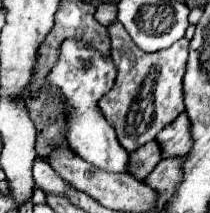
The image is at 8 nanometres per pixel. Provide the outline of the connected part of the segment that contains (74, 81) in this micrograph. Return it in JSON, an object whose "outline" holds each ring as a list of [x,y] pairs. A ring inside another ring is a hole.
{"outline":[[[66,39],[62,43],[60,59],[48,73],[46,81],[52,89],[58,89],[62,97],[72,105],[72,111],[68,115],[68,143],[76,151],[78,157],[86,159],[94,167],[100,167],[102,171],[110,173],[128,173],[128,159],[130,153],[120,147],[114,129],[106,123],[104,115],[98,109],[98,99],[108,93],[114,85],[116,79],[116,67],[110,57],[102,57],[98,51],[94,51],[90,45],[76,41],[76,39]],[[84,59],[88,59],[92,65],[84,67]]]}

